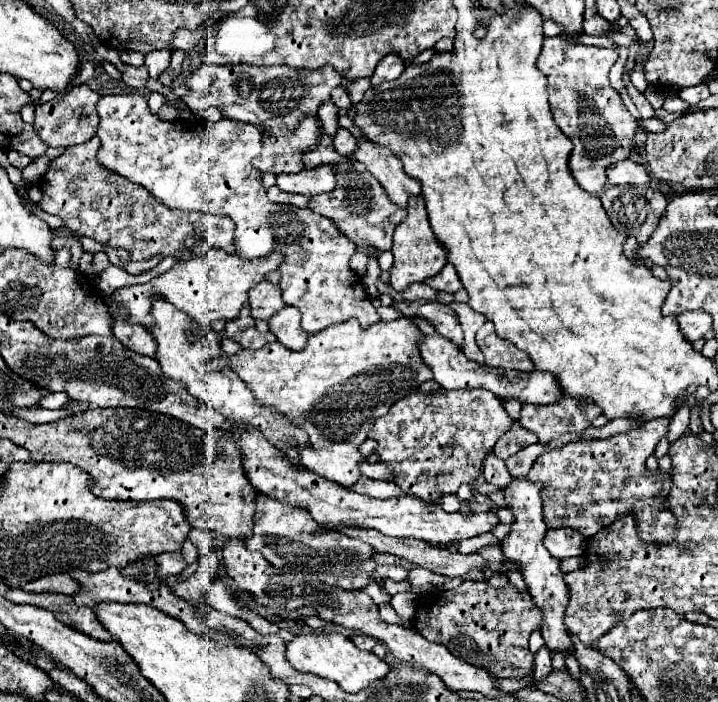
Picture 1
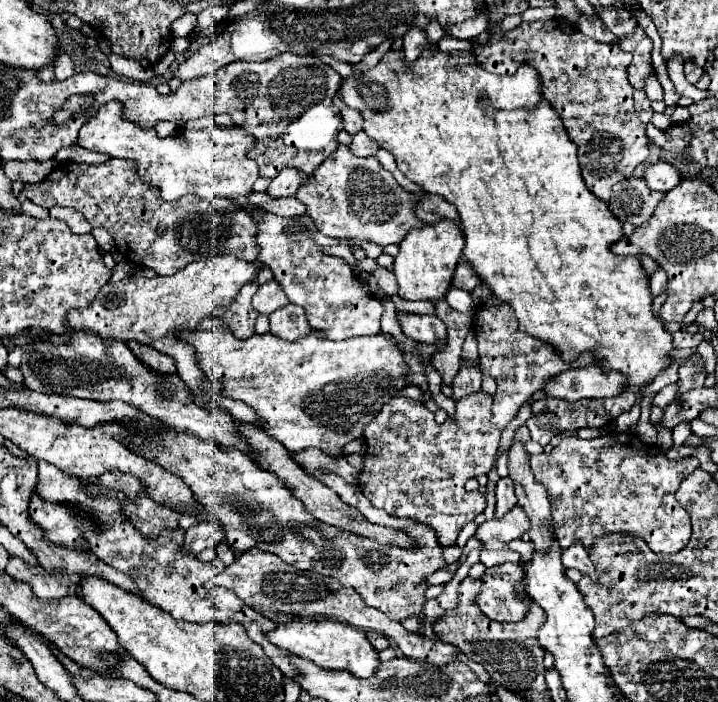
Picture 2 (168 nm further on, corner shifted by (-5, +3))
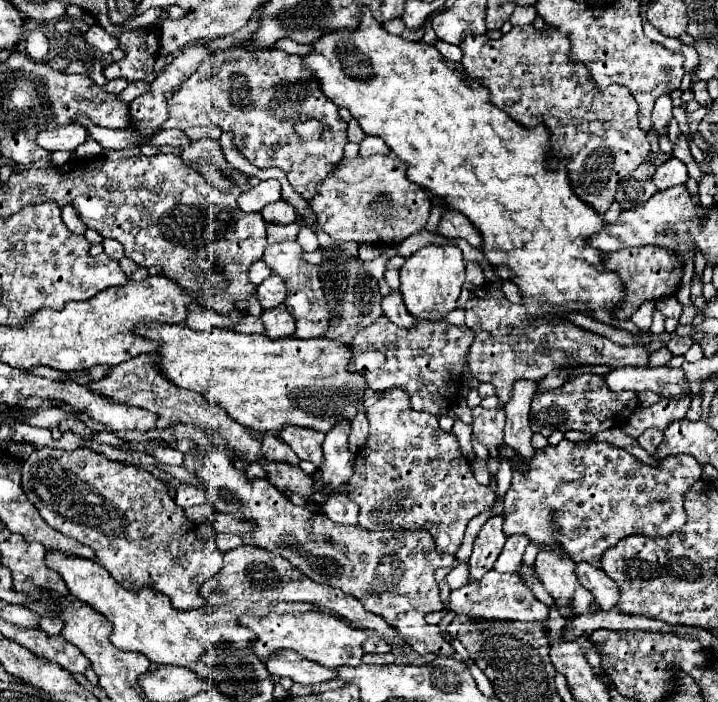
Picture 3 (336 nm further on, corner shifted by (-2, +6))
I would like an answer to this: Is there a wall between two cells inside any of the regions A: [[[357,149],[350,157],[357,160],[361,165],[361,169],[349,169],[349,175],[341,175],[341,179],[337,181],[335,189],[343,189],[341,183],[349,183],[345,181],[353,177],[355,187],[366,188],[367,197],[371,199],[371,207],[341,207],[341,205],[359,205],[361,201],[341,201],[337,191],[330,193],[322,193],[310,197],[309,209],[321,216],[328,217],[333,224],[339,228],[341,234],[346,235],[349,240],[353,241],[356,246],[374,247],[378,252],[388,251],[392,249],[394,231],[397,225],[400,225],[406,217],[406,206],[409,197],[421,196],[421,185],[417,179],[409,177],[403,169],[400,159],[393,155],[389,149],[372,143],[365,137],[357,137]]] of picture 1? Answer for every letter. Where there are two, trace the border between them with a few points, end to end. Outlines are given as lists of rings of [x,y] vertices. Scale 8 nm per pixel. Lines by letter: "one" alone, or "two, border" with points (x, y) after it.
A: two, border (364, 164), (388, 197), (394, 203), (405, 208)

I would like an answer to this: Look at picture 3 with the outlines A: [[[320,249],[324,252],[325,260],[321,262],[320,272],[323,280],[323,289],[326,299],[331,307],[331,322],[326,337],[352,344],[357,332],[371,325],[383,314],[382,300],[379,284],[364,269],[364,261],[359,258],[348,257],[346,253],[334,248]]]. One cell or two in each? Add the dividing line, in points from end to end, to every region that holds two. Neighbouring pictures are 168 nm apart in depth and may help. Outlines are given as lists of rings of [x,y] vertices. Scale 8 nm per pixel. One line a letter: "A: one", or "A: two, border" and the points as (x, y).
A: one

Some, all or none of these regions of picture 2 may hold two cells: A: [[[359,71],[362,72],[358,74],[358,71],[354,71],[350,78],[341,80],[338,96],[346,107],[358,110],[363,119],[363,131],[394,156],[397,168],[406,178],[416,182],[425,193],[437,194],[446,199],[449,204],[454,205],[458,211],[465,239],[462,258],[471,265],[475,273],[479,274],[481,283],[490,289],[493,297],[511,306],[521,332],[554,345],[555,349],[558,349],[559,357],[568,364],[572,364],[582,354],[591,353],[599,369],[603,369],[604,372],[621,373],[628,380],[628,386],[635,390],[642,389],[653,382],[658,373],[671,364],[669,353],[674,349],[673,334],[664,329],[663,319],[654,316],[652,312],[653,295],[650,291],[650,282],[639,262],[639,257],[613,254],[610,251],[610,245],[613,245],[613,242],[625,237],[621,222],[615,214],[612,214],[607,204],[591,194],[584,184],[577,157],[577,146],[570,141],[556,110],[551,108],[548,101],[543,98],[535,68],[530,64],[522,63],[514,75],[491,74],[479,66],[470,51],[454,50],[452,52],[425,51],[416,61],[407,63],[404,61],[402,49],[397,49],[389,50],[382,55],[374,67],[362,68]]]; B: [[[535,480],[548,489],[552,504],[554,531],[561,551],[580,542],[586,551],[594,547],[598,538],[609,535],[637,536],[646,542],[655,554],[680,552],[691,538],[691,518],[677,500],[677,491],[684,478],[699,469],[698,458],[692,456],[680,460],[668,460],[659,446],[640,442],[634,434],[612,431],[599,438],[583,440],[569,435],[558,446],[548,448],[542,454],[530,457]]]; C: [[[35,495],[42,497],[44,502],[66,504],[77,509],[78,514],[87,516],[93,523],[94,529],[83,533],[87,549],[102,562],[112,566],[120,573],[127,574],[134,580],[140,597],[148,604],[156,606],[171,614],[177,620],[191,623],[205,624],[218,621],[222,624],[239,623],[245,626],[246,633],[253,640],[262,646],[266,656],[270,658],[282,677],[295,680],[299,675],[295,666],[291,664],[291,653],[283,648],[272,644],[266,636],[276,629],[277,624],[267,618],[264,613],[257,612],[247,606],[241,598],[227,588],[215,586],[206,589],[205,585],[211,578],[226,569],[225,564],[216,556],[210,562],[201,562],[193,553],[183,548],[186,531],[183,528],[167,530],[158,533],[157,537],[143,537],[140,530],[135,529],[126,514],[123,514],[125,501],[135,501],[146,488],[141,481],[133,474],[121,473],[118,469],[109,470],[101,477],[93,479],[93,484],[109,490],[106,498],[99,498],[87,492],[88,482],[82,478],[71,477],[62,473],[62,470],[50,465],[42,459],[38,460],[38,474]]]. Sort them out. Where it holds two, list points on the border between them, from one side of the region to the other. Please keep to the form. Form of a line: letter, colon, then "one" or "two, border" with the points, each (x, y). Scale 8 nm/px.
A: one
B: one
C: one

